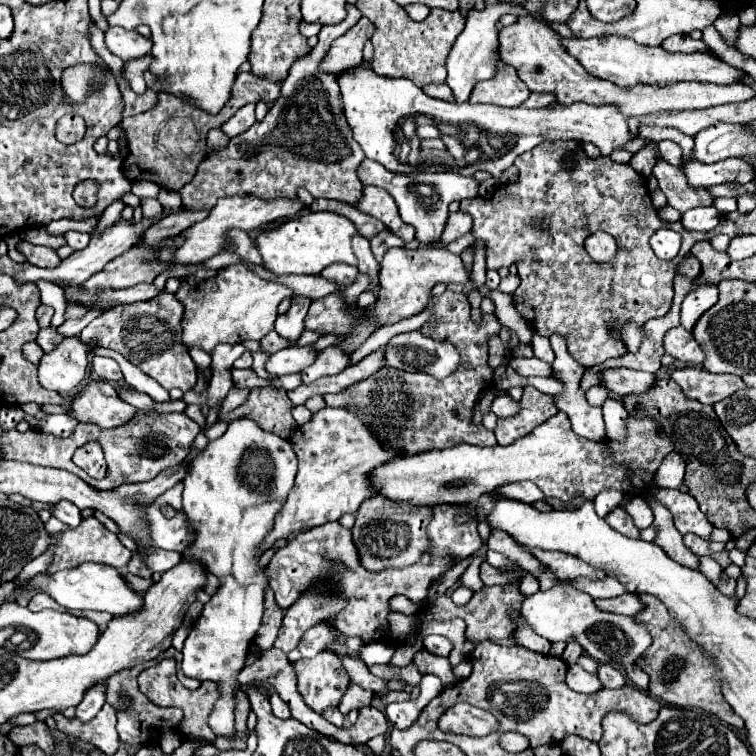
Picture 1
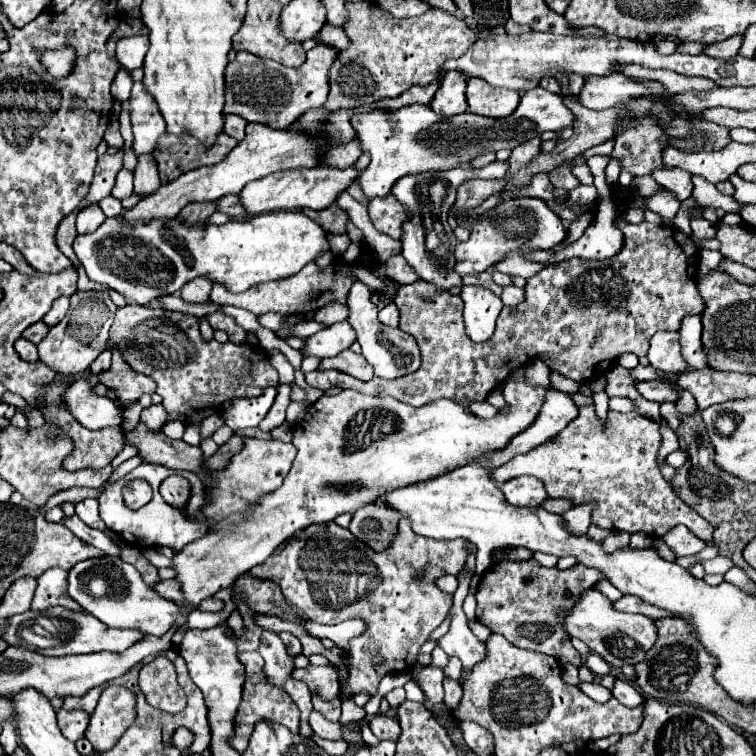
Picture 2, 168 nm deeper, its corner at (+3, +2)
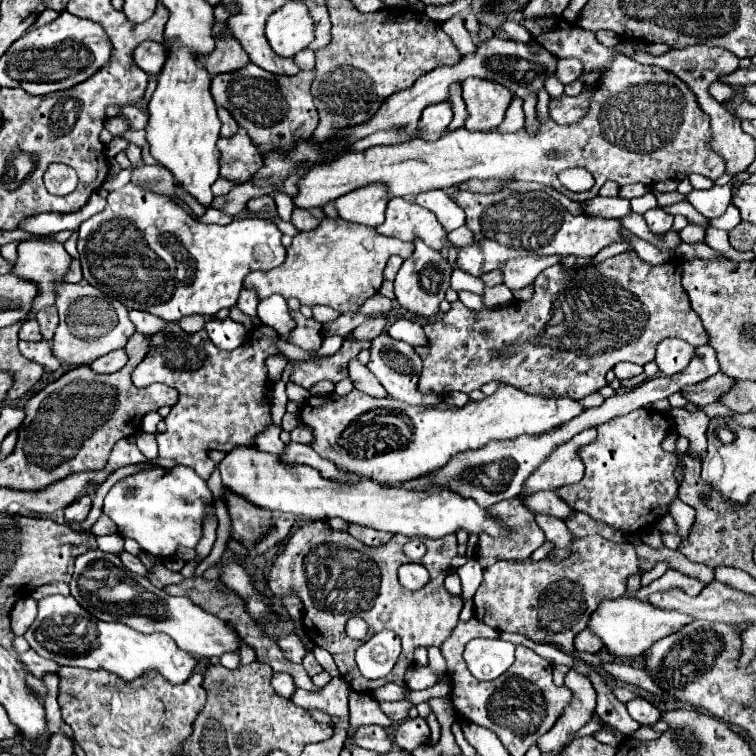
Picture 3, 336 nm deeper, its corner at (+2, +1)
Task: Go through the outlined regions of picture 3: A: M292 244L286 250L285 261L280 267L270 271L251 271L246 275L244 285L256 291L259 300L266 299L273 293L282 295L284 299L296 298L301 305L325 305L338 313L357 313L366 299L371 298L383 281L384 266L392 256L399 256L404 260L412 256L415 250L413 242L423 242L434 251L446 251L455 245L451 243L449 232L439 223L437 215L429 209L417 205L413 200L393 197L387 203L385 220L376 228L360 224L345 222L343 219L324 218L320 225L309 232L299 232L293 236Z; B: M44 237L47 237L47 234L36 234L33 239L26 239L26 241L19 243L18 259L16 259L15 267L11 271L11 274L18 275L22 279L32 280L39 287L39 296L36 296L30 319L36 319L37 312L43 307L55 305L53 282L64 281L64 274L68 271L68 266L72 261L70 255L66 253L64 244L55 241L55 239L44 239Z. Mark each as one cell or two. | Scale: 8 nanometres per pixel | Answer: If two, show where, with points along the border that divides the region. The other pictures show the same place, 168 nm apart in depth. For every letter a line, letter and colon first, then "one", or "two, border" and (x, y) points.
A: two, border (376, 228), (380, 234), (400, 238), (412, 243)
B: one

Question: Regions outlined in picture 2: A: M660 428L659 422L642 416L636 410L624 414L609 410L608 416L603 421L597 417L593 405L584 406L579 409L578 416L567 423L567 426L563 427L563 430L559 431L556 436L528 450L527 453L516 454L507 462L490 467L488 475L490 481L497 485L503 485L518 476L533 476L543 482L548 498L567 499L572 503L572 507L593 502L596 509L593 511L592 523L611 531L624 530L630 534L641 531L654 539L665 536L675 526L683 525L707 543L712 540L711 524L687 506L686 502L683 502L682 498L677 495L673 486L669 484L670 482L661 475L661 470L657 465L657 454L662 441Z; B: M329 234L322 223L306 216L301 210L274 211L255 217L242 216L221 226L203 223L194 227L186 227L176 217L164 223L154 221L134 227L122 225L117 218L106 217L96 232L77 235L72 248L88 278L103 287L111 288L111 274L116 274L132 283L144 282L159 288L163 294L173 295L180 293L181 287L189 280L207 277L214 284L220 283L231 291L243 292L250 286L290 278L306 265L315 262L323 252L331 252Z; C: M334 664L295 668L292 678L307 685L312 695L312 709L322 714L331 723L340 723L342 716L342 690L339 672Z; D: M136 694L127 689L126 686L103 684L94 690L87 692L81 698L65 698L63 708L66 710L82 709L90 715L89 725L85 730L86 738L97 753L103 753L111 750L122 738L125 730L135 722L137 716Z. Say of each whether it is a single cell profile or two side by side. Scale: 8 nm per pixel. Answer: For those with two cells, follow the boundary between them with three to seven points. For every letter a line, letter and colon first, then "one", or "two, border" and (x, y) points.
A: one
B: one
C: two, border (312, 695), (314, 694), (322, 699), (340, 697)
D: two, border (107, 684), (103, 688), (90, 714)

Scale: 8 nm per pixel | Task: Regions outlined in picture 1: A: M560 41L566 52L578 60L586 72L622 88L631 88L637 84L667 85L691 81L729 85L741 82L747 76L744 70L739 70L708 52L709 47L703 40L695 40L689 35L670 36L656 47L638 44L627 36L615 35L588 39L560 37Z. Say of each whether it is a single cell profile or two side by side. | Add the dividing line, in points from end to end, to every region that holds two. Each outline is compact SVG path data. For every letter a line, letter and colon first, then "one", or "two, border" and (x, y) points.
A: two, border (660, 45), (673, 52), (707, 52)

